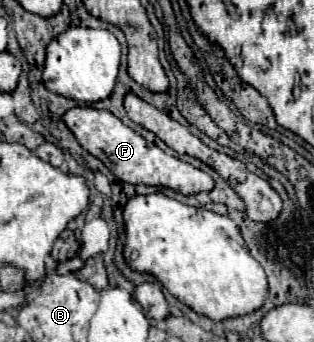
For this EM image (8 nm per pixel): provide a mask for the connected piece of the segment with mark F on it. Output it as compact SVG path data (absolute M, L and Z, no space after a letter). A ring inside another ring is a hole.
M74 107L66 113L64 121L68 129L76 135L78 143L94 157L98 157L120 181L134 183L134 185L136 183L162 185L182 195L196 195L196 193L214 189L214 179L208 173L192 167L190 163L180 161L178 157L164 153L154 143L148 143L136 131L126 127L118 117L114 117L110 111L98 111L92 107Z

